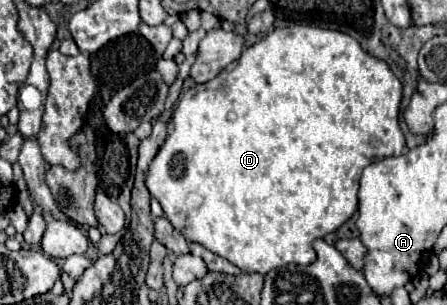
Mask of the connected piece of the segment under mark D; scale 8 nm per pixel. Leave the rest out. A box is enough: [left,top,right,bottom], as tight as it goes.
[147,25,405,275]

